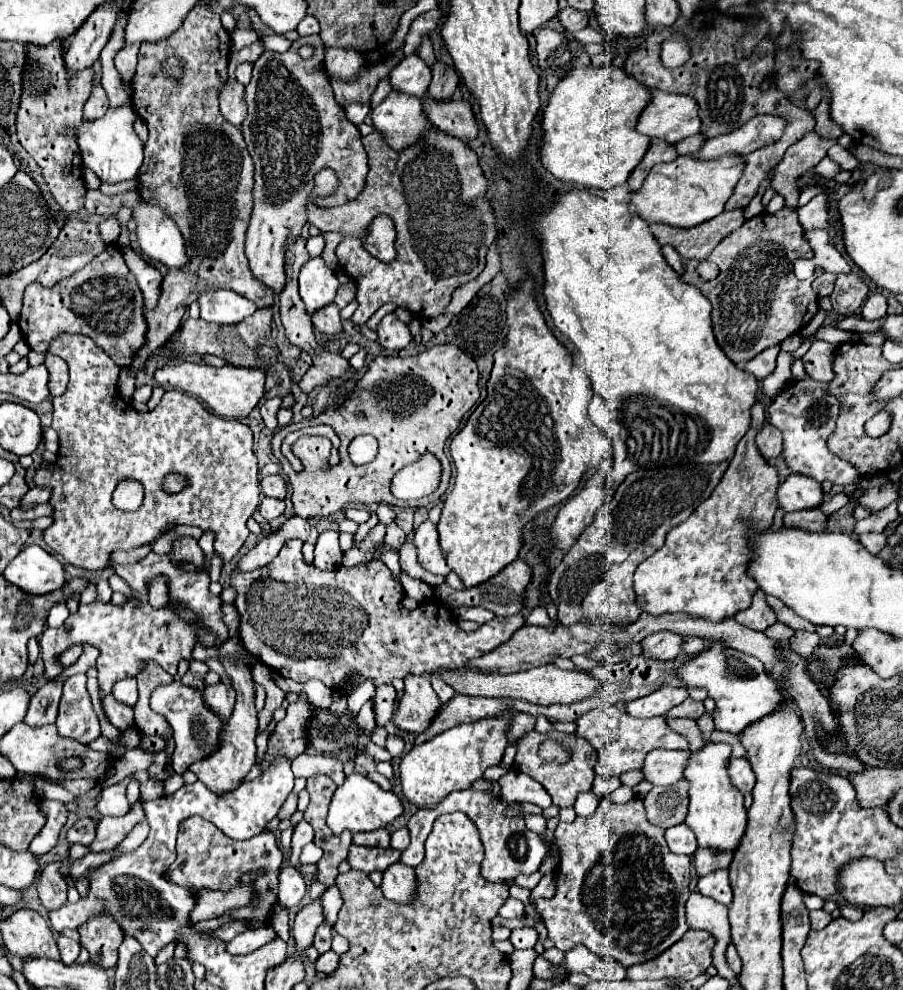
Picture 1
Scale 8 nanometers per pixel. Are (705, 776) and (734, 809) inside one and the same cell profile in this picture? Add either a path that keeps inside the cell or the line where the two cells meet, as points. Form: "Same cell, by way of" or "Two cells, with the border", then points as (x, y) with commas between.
Same cell, by way of (715, 804)

